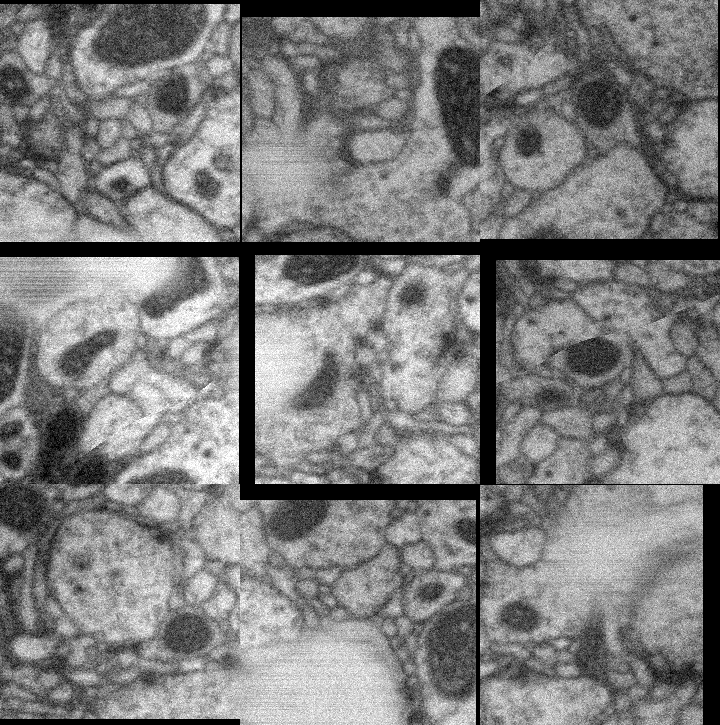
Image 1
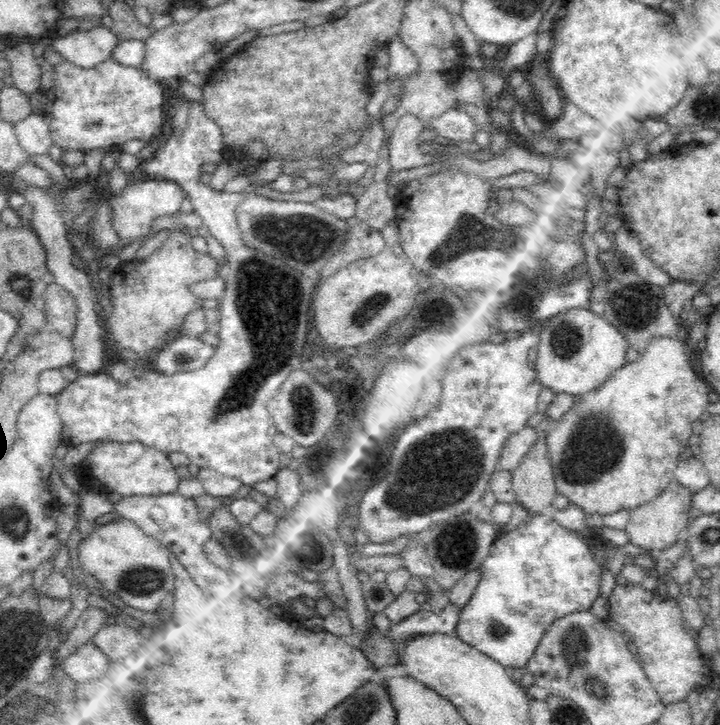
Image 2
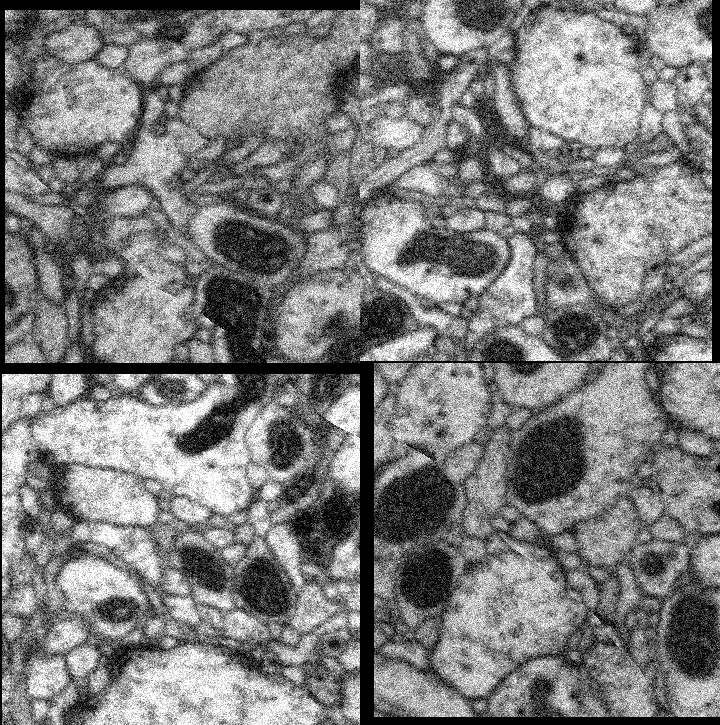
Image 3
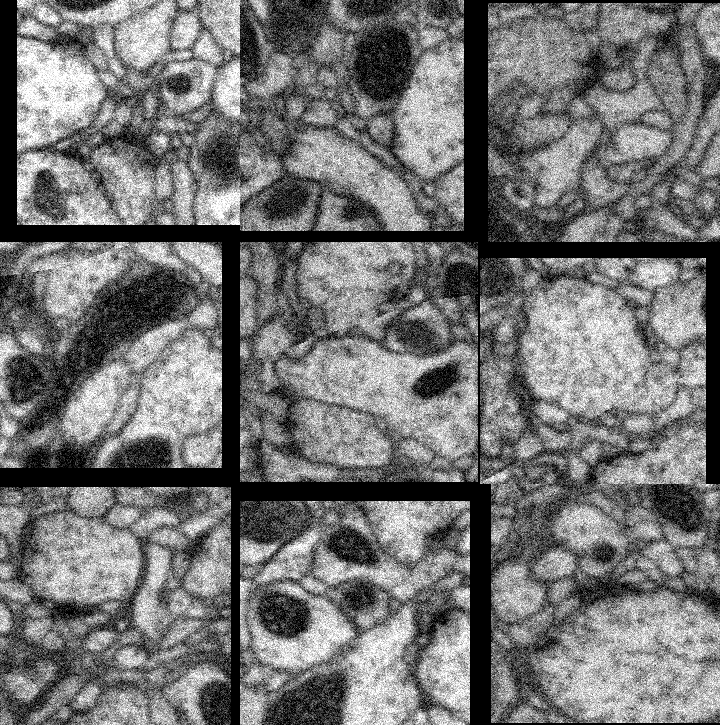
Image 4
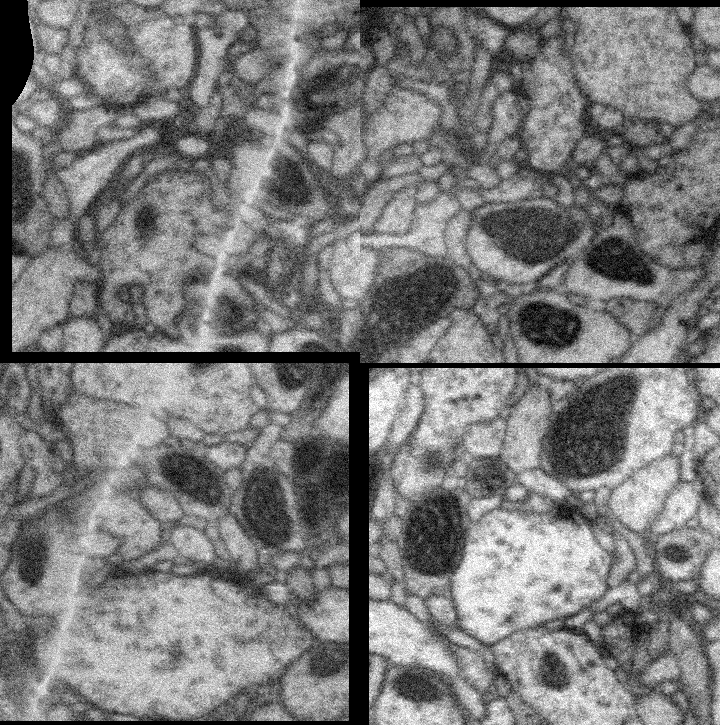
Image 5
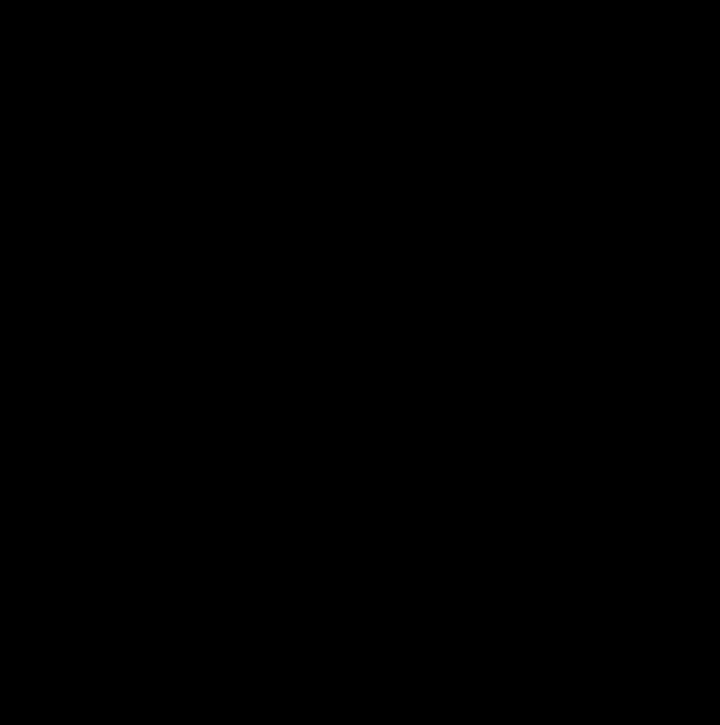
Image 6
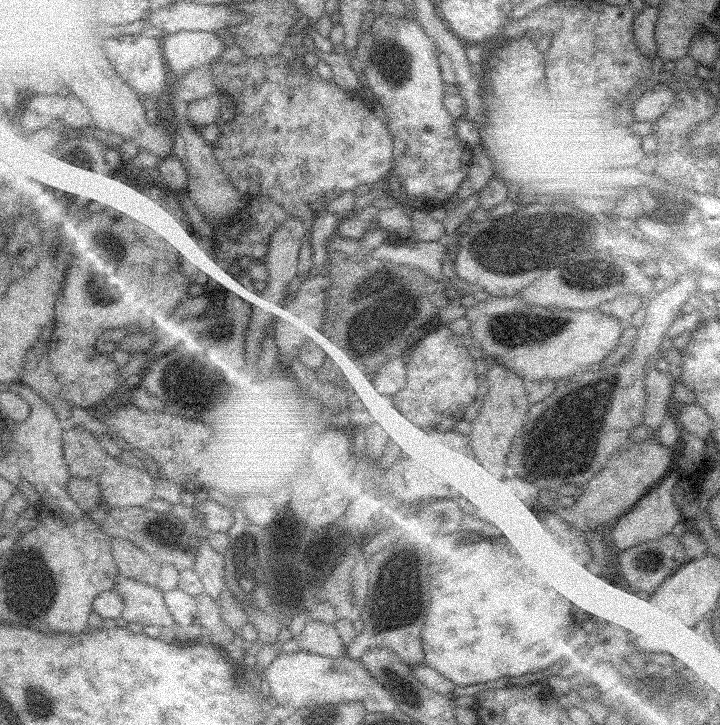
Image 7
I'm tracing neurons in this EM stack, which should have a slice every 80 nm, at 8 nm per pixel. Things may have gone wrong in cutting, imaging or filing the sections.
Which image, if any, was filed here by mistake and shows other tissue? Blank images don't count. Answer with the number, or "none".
none

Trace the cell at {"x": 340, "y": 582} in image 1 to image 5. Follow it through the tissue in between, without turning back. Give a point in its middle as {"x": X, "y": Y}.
{"x": 638, "y": 502}

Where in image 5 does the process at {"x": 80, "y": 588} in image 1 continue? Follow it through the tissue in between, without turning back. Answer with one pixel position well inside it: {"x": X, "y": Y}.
{"x": 631, "y": 52}

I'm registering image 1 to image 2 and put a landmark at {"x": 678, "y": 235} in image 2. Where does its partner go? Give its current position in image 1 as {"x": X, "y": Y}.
{"x": 648, "y": 31}

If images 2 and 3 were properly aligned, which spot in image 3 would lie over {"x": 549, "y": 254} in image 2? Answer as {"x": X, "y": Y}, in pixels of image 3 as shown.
{"x": 492, "y": 281}

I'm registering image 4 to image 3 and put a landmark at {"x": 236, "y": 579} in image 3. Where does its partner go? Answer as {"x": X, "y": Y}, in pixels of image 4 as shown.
{"x": 713, "y": 527}

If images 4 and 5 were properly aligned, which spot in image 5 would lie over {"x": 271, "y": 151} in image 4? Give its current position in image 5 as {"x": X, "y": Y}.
{"x": 306, "y": 620}

